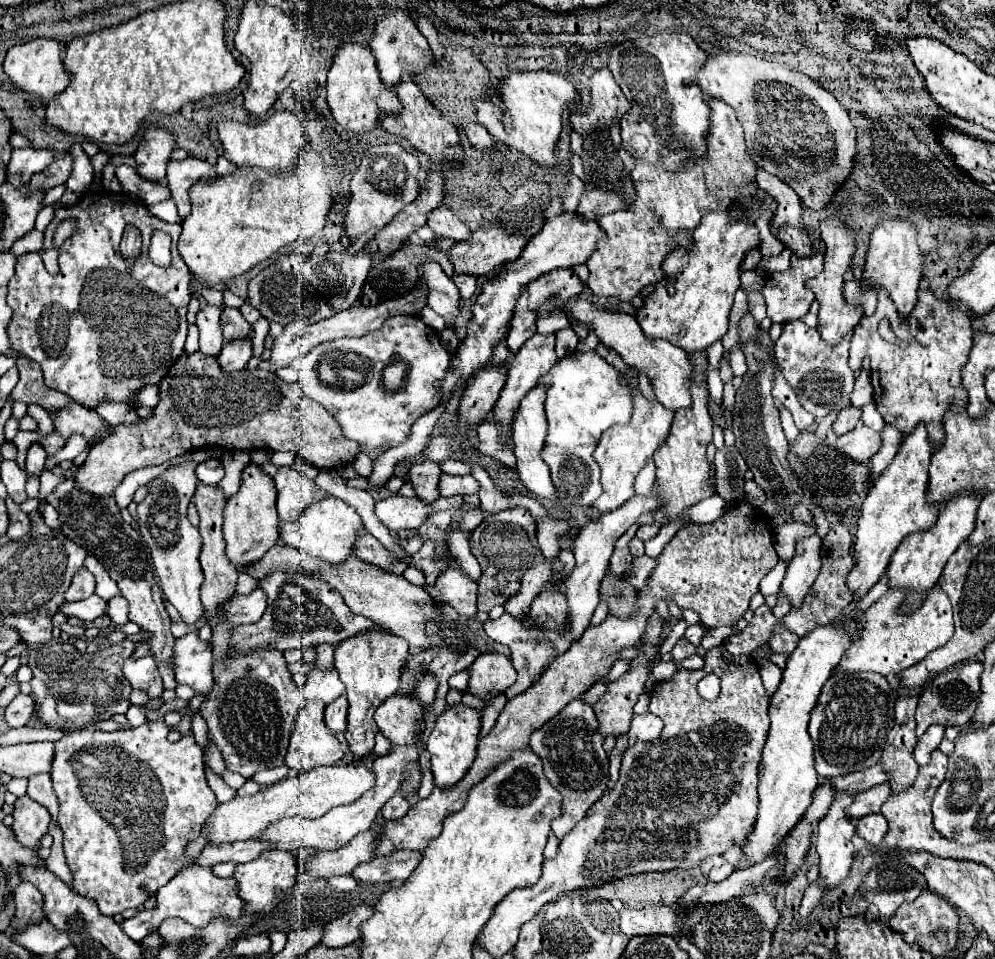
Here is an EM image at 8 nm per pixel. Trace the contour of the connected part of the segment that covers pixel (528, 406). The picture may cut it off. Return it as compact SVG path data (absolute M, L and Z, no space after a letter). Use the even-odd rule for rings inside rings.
M537 383L519 401L519 407L515 409L515 417L511 423L511 431L513 431L511 439L513 439L513 453L517 457L517 471L525 483L525 487L539 499L555 499L555 487L549 479L549 467L545 465L545 461L539 455L539 451L545 443L545 433L547 433L547 421L545 421L545 409L543 409L545 393L547 393L547 383Z

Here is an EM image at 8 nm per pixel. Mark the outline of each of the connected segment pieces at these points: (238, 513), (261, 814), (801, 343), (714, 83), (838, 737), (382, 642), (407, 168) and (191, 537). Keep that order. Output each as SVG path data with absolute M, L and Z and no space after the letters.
M247 463L241 475L239 491L227 499L223 509L223 519L225 519L223 533L227 541L227 555L237 569L243 569L245 565L263 557L263 553L279 541L279 527L277 527L279 517L277 517L275 497L277 491L275 491L273 477L267 475L261 469L261 465Z
M361 765L315 767L307 773L299 773L297 777L287 777L275 785L269 785L265 787L265 791L259 791L253 797L233 797L231 801L217 805L213 817L205 823L209 825L209 843L233 843L255 839L267 827L267 823L273 823L283 817L317 819L337 805L353 803L373 785L373 771Z
M787 321L783 325L783 333L775 343L775 361L779 373L787 379L787 383L795 389L797 399L803 409L815 415L817 421L827 417L829 413L839 413L849 407L849 395L855 387L855 373L847 365L849 359L849 337L843 337L837 345L829 345L823 341L817 329L807 327L803 321Z
M719 49L715 53L707 53L707 61L697 73L697 85L705 95L717 97L733 107L739 123L745 129L745 143L751 159L757 163L757 167L763 167L765 171L771 171L775 177L783 179L783 183L795 183L795 193L801 197L803 205L815 211L823 209L835 189L849 177L855 157L855 127L845 107L805 73L777 59L753 57L745 51Z
M837 669L823 685L819 703L815 705L809 721L809 735L815 743L817 773L833 779L851 771L863 771L863 767L871 767L875 759L881 759L887 733L895 723L895 701L897 695L883 675L871 671L847 673Z
M369 629L363 633L357 633L353 637L343 639L335 647L335 667L339 671L341 681L347 687L347 701L349 701L349 715L347 715L347 731L345 739L349 743L349 749L355 755L371 755L371 749L375 745L373 737L379 731L373 713L387 697L395 695L399 689L399 677L401 669L407 661L407 649L409 643L403 637L391 635L383 629Z
M399 143L393 145L377 145L363 153L361 165L353 173L351 179L351 201L347 205L347 213L343 217L343 227L347 235L355 241L359 235L363 235L369 229L381 229L407 205L411 203L419 193L419 181L417 173L421 169L421 163L415 153L407 151Z
M187 459L177 465L171 465L157 479L147 483L147 497L137 505L139 533L151 551L151 561L161 583L161 591L167 601L181 613L185 623L195 623L203 615L203 605L199 599L199 587L203 581L203 571L199 565L201 535L187 519L187 507L195 495L197 487L197 469L199 461Z

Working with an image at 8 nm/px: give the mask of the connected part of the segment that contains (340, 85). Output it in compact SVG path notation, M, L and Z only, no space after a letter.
M349 41L339 47L333 57L333 63L327 73L327 103L335 121L355 133L371 131L377 125L381 113L397 111L401 107L395 91L381 81L369 45L355 41Z

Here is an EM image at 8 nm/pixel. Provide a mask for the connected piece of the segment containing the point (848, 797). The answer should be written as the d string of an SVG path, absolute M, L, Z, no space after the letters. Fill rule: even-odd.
M841 791L841 793L835 793L835 799L827 811L827 815L819 821L819 827L817 827L817 835L815 835L815 849L821 857L821 863L819 863L819 875L825 879L825 889L831 889L835 885L839 885L847 873L849 873L849 867L851 867L851 861L853 861L853 853L855 853L855 847L851 843L853 835L855 835L855 825L851 821L851 817L847 815L847 809L851 807L855 799L855 793L851 791Z

